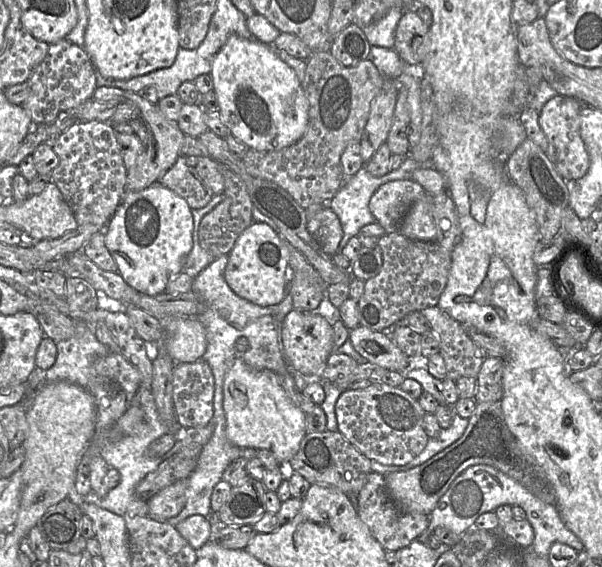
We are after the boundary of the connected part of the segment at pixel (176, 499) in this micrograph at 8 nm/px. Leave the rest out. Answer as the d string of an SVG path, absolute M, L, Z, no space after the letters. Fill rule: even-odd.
M188 479L178 480L165 487L148 501L149 517L164 522L177 516L186 503Z

